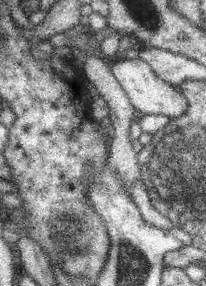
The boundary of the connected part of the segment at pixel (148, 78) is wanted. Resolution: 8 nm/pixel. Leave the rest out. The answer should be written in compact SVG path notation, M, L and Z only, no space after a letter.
M119 57L114 60L111 68L126 94L130 97L132 104L136 107L139 116L143 114L156 114L175 118L182 116L186 112L188 103L187 99L183 97L183 93L170 85L170 83L158 79L154 72L150 71L150 66L140 58L128 59Z

